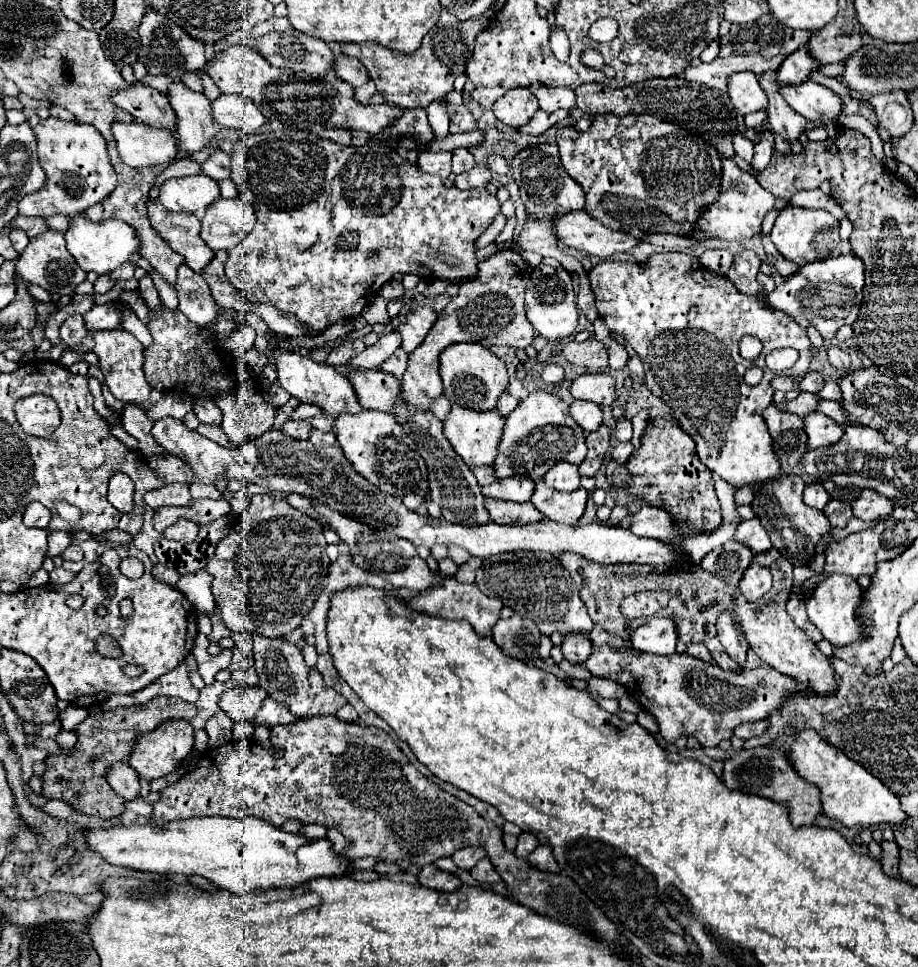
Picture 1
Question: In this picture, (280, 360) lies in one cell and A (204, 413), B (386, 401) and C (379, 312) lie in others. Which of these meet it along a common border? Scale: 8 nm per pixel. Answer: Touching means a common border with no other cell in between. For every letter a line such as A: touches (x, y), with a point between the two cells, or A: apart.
A: apart
B: touches (355, 392)
C: apart

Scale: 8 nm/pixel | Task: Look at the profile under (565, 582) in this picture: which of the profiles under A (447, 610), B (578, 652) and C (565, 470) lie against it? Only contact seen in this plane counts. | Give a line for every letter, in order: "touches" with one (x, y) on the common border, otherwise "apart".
A: touches (488, 595)
B: touches (577, 632)
C: apart

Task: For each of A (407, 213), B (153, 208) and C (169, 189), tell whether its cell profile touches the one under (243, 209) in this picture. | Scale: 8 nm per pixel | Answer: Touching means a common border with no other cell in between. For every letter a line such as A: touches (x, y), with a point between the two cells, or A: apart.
A: touches (254, 222)
B: touches (202, 238)
C: touches (209, 205)

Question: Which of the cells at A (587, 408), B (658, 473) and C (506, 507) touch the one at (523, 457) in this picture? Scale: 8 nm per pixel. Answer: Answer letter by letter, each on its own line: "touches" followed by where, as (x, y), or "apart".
A: touches (576, 420)
B: apart
C: apart

